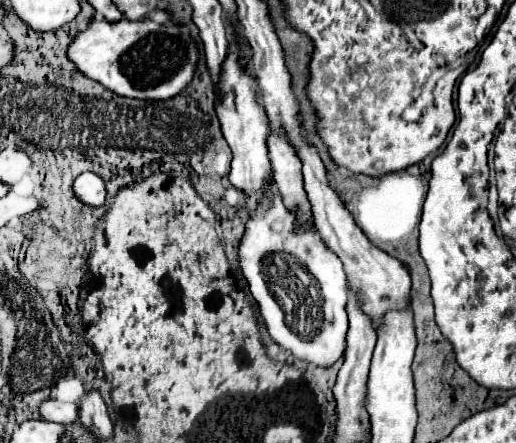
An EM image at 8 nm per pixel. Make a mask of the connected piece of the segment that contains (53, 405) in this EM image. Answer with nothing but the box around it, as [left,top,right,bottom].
[39,399,77,423]

